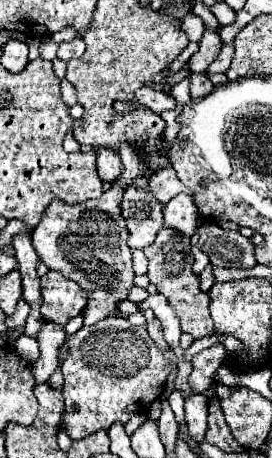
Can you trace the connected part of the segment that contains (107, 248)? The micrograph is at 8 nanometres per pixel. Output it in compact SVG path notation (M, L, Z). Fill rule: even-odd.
M129 145L119 149L125 171L99 199L89 199L77 205L67 205L61 199L53 199L43 213L41 223L33 229L31 241L39 259L63 277L75 281L83 293L87 293L87 305L83 309L83 323L93 325L99 319L117 315L117 303L127 299L135 271L131 267L131 247L127 245L127 225L121 217L123 189L133 185L133 179L145 173L145 161Z

